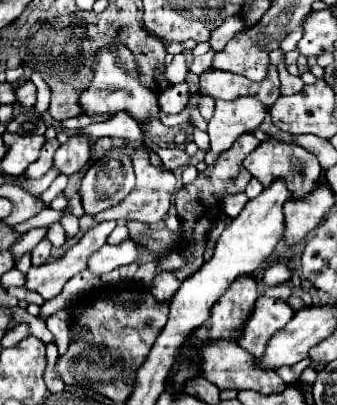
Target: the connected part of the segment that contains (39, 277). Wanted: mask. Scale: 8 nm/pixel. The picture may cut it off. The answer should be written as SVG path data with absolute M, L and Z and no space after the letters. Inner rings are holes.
M116 222L94 224L64 256L44 266L32 266L26 274L26 288L38 292L44 300L52 300L64 288L64 284L78 272L88 268L88 258L104 246L106 236L116 228Z

